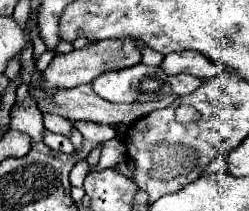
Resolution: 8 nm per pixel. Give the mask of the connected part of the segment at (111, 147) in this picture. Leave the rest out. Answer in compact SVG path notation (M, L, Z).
M120 137L106 141L106 143L104 143L104 149L102 149L102 157L104 157L104 159L102 159L98 165L90 167L90 169L88 169L88 173L94 173L94 171L100 171L100 169L106 169L106 167L118 165L118 163L120 163L120 159L116 159L116 161L114 161L114 157L124 157L124 161L126 161L126 159L128 159L126 151L128 151L128 149L126 149L126 145L124 145L124 141L122 141Z

